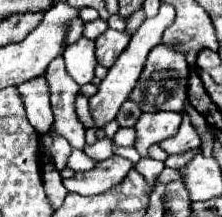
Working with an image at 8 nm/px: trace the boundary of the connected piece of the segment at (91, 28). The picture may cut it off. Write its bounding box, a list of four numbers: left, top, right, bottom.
[84,18,108,40]

